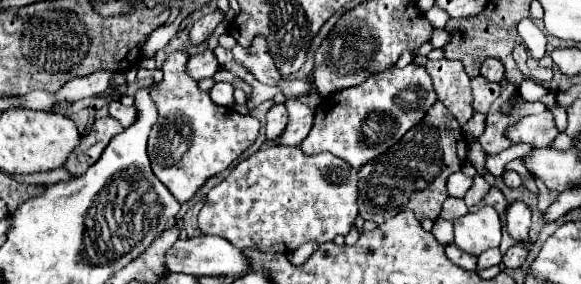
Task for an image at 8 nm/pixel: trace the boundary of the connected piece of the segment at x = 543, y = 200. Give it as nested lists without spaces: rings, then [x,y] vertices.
[[[534,178],[534,180],[538,188],[537,205],[539,205],[539,209],[541,209],[541,211],[545,211],[545,209],[547,209],[547,207],[557,199],[557,193],[555,193],[555,191],[551,191],[551,189],[547,189],[545,184],[538,178]]]

